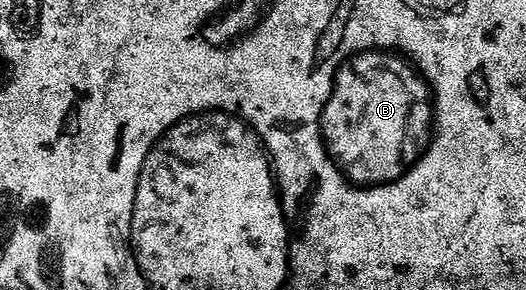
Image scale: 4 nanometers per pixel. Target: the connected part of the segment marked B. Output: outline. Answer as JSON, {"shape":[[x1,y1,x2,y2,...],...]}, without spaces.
{"shape":[[372,50,350,58,339,68,333,96,342,99,347,107,347,129,353,134,429,134,433,131,433,91,416,66,399,54]]}

